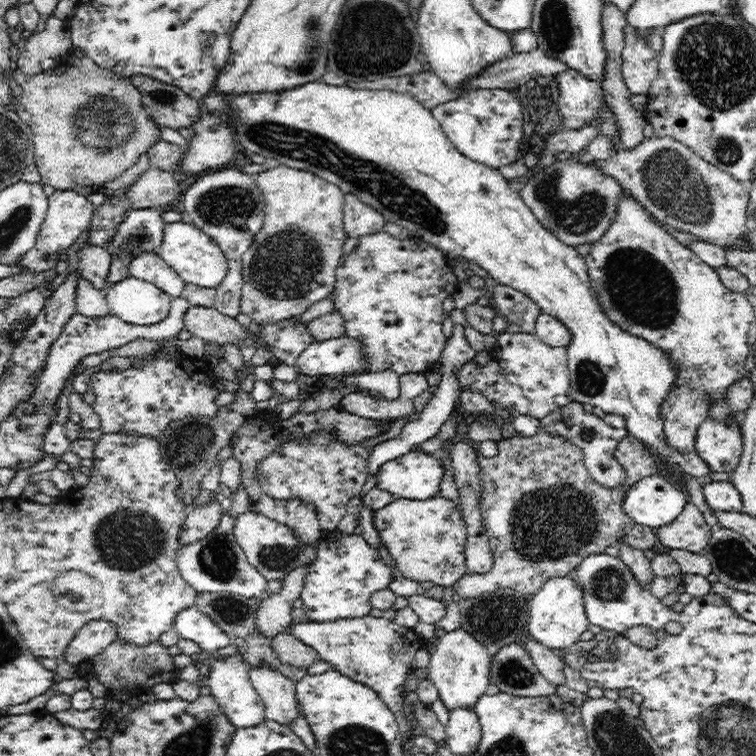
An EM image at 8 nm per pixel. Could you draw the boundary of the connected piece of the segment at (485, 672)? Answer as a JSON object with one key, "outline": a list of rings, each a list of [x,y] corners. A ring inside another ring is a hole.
{"outline":[[[461,627],[440,638],[436,650],[431,654],[427,671],[428,678],[434,683],[439,698],[449,712],[458,708],[474,708],[478,698],[484,695],[490,684],[492,660],[493,655],[488,654],[487,646]]]}

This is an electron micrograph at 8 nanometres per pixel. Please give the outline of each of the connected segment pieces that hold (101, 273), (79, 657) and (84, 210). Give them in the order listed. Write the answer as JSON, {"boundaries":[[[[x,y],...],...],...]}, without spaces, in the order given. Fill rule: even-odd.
{"boundaries":[[[[84,243],[77,251],[78,268],[82,278],[86,278],[97,290],[106,291],[108,289],[108,275],[111,267],[112,255],[104,248],[90,243]]],[[[98,618],[90,620],[82,629],[78,630],[70,646],[66,647],[66,654],[62,657],[76,669],[82,662],[98,656],[104,648],[113,644],[118,638],[118,631],[112,623]]],[[[56,190],[52,196],[47,197],[49,208],[46,219],[40,228],[40,232],[38,232],[36,244],[16,260],[18,261],[18,266],[30,268],[30,270],[34,270],[36,273],[43,271],[38,270],[38,264],[40,264],[40,268],[44,269],[44,260],[46,260],[48,252],[54,252],[58,256],[58,250],[64,251],[68,249],[69,246],[72,246],[78,240],[78,236],[84,230],[88,230],[96,210],[94,204],[88,201],[86,195],[78,194],[74,191]]]]}

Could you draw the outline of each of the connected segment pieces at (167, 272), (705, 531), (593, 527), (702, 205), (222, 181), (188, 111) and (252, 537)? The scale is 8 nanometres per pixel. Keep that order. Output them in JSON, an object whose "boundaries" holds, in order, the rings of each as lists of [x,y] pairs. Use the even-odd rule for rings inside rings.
{"boundaries":[[[[156,252],[140,253],[130,259],[128,273],[133,278],[154,284],[172,298],[179,298],[187,284]]],[[[692,502],[670,524],[655,529],[658,540],[668,548],[698,553],[706,549],[712,529]]],[[[538,430],[531,437],[516,435],[496,442],[498,454],[494,458],[478,458],[479,482],[482,492],[478,494],[478,510],[482,513],[483,530],[490,541],[494,557],[492,568],[484,574],[466,574],[453,585],[461,598],[472,598],[501,588],[512,588],[523,595],[531,596],[542,588],[548,578],[573,572],[587,557],[602,554],[608,546],[618,544],[637,522],[628,516],[623,508],[626,492],[633,484],[647,476],[660,474],[661,466],[650,455],[651,451],[643,441],[627,436],[620,440],[615,449],[616,460],[626,470],[626,480],[616,488],[600,485],[589,474],[583,457],[583,450],[566,440],[564,436]]],[[[672,137],[645,138],[630,152],[619,149],[612,158],[594,161],[594,165],[612,176],[631,194],[630,198],[636,199],[660,223],[703,238],[704,243],[716,244],[725,251],[739,248],[750,252],[750,245],[740,241],[751,228],[747,211],[750,192],[730,173],[704,161]]],[[[231,168],[207,172],[196,178],[183,191],[184,210],[192,218],[192,225],[204,231],[224,251],[228,259],[228,272],[224,281],[215,289],[214,308],[226,316],[236,318],[240,314],[242,297],[242,252],[254,242],[264,222],[265,202],[260,188],[249,174]]],[[[132,75],[129,79],[140,91],[142,104],[148,106],[151,118],[159,126],[190,129],[200,119],[201,105],[181,88],[146,75]]],[[[252,510],[235,516],[233,533],[248,562],[254,568],[257,568],[258,572],[268,581],[282,581],[295,568],[310,566],[317,554],[317,547],[319,547],[319,545],[302,546],[297,539],[296,533],[293,532],[289,525]]]]}

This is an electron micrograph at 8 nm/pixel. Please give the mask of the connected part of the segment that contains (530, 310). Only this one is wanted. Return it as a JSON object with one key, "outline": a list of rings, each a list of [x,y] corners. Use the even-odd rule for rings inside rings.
{"outline":[[[502,284],[494,286],[488,296],[494,297],[499,316],[518,324],[522,332],[535,334],[535,324],[541,310],[532,298]]]}

